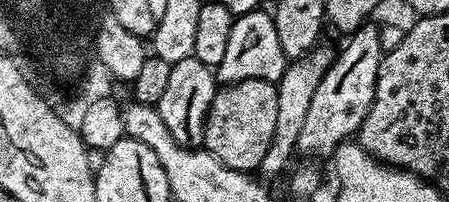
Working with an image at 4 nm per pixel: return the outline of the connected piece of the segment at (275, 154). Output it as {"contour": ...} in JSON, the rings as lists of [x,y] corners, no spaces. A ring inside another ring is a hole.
{"contour":[[[324,44],[318,45],[303,57],[292,59],[286,65],[283,76],[275,83],[277,99],[279,100],[279,113],[275,120],[275,136],[271,136],[271,148],[267,148],[267,153],[263,155],[259,167],[262,175],[277,174],[285,165],[288,167],[294,161],[292,158],[295,158],[297,154],[297,141],[307,117],[307,108],[315,96],[315,88],[319,88],[319,80],[323,80],[323,76],[329,71],[334,57],[335,50],[329,46],[324,46]]]}

